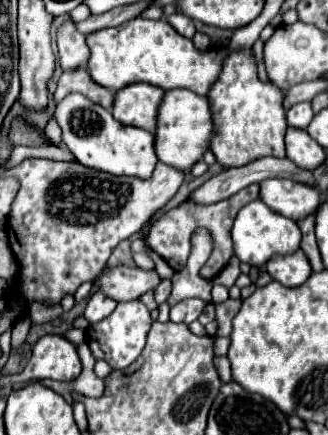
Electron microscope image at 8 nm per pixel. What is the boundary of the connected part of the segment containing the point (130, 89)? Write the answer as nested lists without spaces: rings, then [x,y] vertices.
[[[131,83],[115,93],[113,117],[123,125],[133,125],[155,133],[155,111],[163,99],[163,89],[147,83]]]

